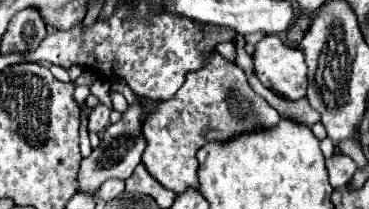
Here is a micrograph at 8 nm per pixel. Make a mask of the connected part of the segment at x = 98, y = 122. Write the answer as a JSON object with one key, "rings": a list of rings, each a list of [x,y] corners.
{"rings":[[[96,105],[90,113],[90,119],[88,119],[88,131],[96,131],[100,133],[102,129],[106,129],[110,125],[110,113],[112,109],[106,107],[106,105]]]}

